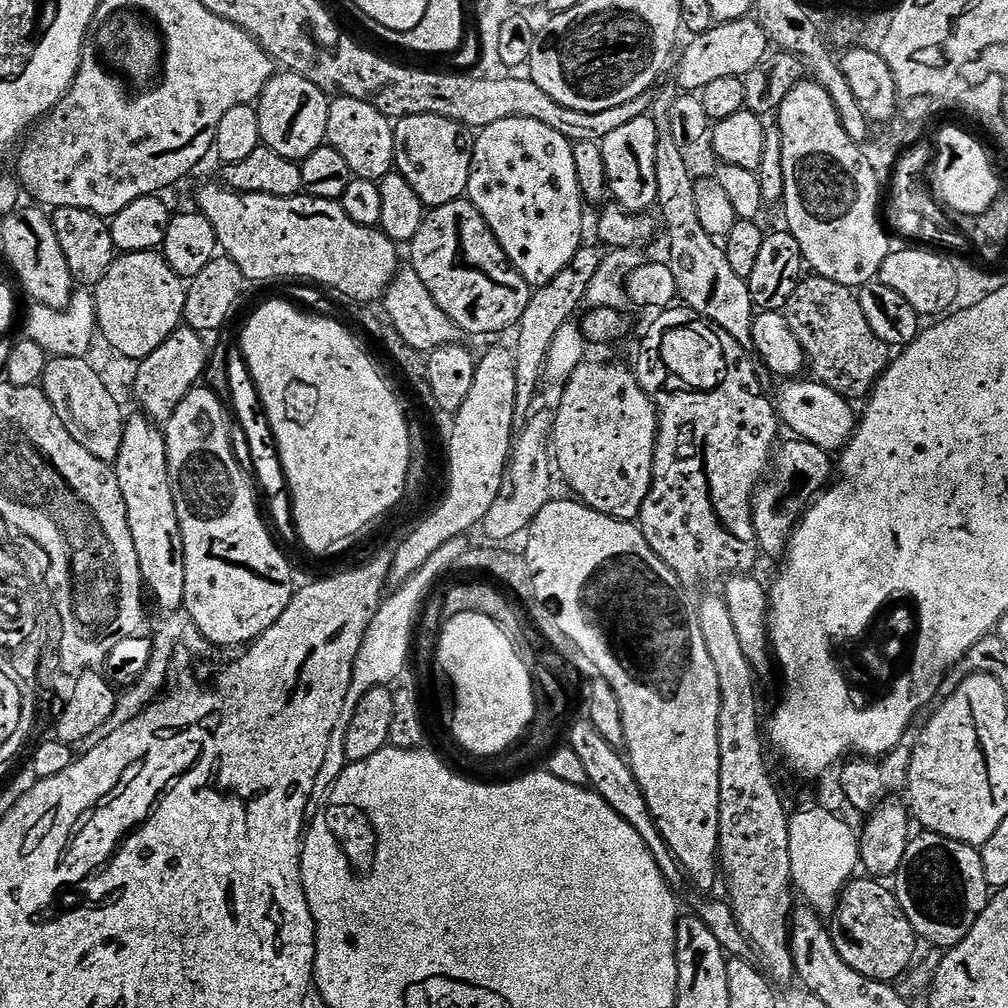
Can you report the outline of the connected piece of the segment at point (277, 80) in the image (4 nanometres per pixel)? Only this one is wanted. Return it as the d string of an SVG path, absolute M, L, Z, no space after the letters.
M281 71L273 75L271 82L265 86L255 109L263 147L274 150L274 154L282 154L282 158L302 162L307 156L314 154L314 150L325 147L330 98L321 88L314 86L314 82L293 72Z

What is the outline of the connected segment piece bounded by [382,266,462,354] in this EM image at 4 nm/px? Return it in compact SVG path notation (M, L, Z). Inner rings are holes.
M404 266L396 273L392 284L388 287L387 292L382 297L382 305L388 311L391 327L395 328L396 333L406 342L406 346L414 346L414 350L425 354L438 350L456 346L461 343L462 333L457 324L455 324L434 302L434 294L426 290L426 282L418 278L418 274L410 266Z

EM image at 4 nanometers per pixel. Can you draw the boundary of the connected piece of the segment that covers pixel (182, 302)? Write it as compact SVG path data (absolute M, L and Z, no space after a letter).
M153 250L117 255L116 261L110 266L110 274L106 274L106 278L96 285L94 297L99 335L104 336L110 345L127 358L142 361L154 354L154 350L158 350L158 346L162 346L162 342L166 342L166 338L173 336L176 329L181 327L188 294L185 281L165 262L159 251Z

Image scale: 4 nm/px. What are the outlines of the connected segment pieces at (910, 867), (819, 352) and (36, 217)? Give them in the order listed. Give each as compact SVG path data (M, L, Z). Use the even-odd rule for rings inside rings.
M925 831L920 835L924 836L917 835L908 844L911 855L895 877L894 891L906 918L910 918L910 926L914 926L917 937L921 941L929 940L933 949L947 950L964 941L974 922L978 922L978 918L986 910L990 899L986 870L982 868L982 858L973 845L938 836L935 832Z
M818 275L808 279L801 279L786 309L788 328L798 338L815 379L849 402L863 401L888 369L890 345L870 330L859 295L853 289Z
M21 207L3 221L4 252L8 255L8 260L12 263L21 286L33 296L31 299L35 303L64 309L74 295L74 281L70 274L70 266L66 266L62 246L58 246L58 234L54 234L51 215L39 207L31 207Z

